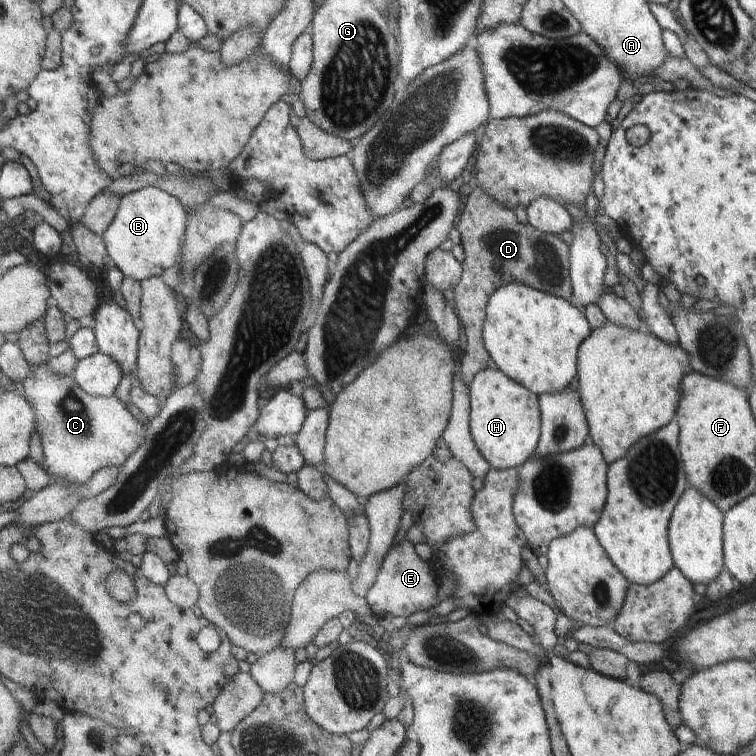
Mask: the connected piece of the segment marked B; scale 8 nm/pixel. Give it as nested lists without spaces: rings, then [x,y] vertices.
[[[149,186],[125,195],[116,220],[108,232],[103,234],[110,263],[120,267],[125,276],[134,277],[140,282],[162,276],[168,268],[174,268],[174,264],[180,266],[183,262],[188,218],[184,203],[160,187]]]

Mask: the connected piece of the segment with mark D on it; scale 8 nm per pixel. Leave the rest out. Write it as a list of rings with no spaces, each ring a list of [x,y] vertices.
[[[476,187],[468,195],[465,211],[460,215],[460,223],[457,227],[461,232],[462,245],[467,252],[466,260],[463,262],[464,274],[463,281],[455,288],[457,312],[461,316],[461,321],[465,326],[465,342],[467,348],[462,355],[462,376],[466,386],[470,388],[472,381],[483,370],[494,368],[494,362],[490,360],[486,343],[483,341],[483,322],[487,318],[487,306],[492,294],[501,286],[508,286],[512,282],[524,283],[524,286],[531,286],[534,290],[553,294],[571,302],[577,306],[576,297],[572,292],[572,283],[569,273],[569,246],[561,238],[549,234],[540,233],[540,230],[532,228],[530,223],[522,224],[514,214],[513,210],[508,210],[502,206],[496,199],[493,199],[488,191]]]

